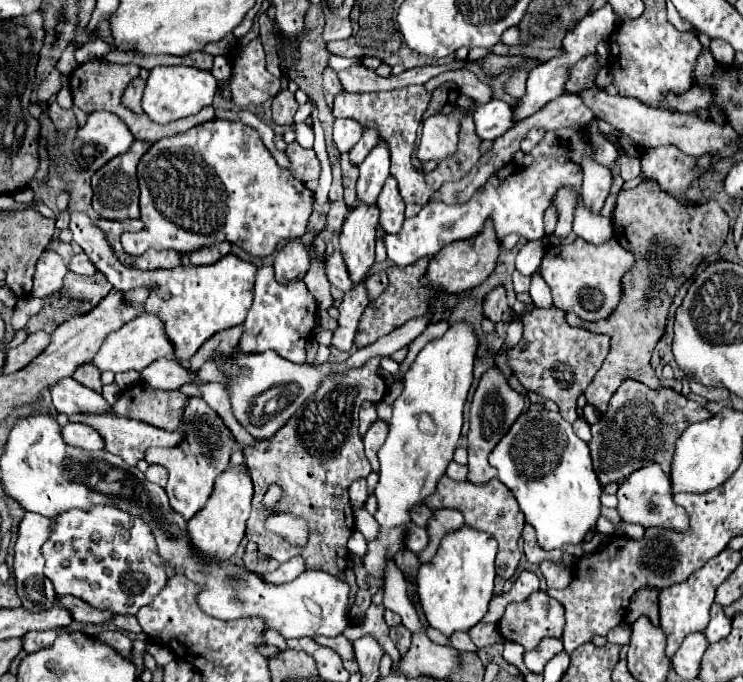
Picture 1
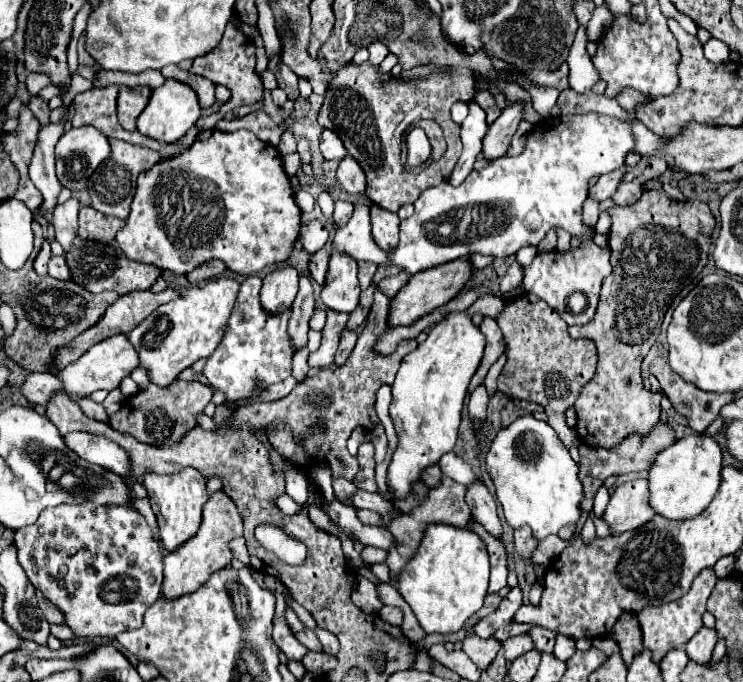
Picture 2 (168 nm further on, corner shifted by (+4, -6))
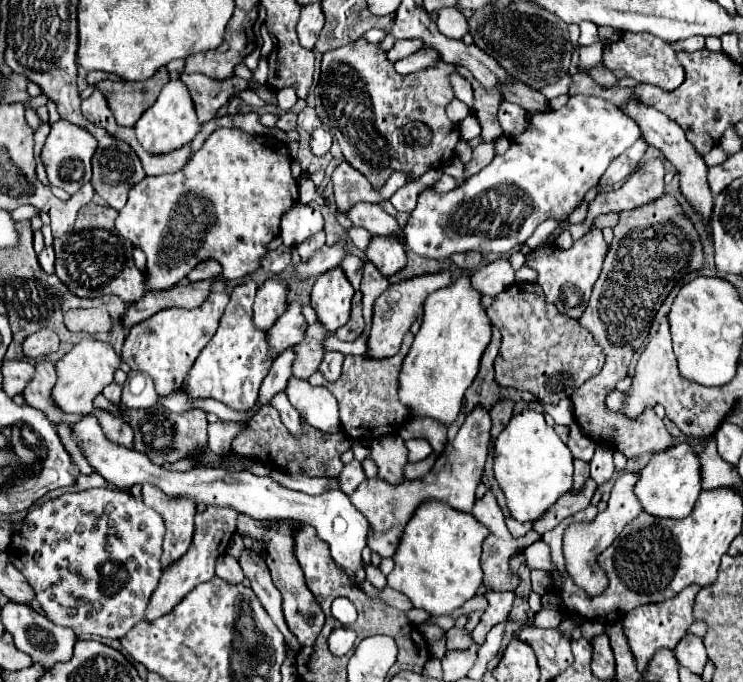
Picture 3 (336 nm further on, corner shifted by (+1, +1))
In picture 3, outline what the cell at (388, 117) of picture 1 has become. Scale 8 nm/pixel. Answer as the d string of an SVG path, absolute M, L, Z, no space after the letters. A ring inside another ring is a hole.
M361 37L347 47L339 47L323 55L321 81L313 89L317 97L315 111L319 119L323 121L323 127L331 131L331 135L339 141L345 161L349 161L357 171L361 171L375 189L383 187L387 179L393 175L393 171L407 171L409 173L407 183L411 183L411 179L419 179L419 175L423 175L429 169L447 167L451 159L455 157L455 147L461 135L459 135L459 127L451 123L449 117L445 115L447 103L455 97L451 91L451 81L449 81L453 71L455 71L455 65L445 63L443 59L437 59L433 67L427 67L409 75L399 75L393 69L393 63L387 59L387 55L379 51L377 45L371 45ZM415 121L423 121L433 129L431 145L421 147L417 143L411 143L409 137L405 137L403 133L405 125L415 123Z

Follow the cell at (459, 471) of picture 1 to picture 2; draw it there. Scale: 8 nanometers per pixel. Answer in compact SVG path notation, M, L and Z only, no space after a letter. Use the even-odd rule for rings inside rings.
M438 464L428 466L428 468L420 474L420 480L422 480L426 486L436 486L436 482L440 482L440 478L442 478L442 470L440 470Z

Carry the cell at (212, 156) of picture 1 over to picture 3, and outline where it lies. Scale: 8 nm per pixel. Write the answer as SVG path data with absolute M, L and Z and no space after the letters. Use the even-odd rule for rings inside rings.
M237 127L215 129L203 147L175 175L145 177L129 191L127 205L115 219L115 229L147 255L147 289L177 285L197 263L215 259L223 265L225 279L251 275L261 267L267 245L279 235L281 217L297 205L299 185L291 175L289 147L275 137L255 137Z

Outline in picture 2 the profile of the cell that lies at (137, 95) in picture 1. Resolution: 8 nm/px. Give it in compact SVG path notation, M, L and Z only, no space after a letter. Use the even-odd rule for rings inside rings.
M120 86L118 90L118 122L124 130L136 130L136 118L146 108L148 98L152 96L150 86Z

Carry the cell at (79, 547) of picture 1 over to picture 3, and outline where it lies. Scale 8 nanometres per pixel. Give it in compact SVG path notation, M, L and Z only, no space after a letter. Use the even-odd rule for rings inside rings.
M89 489L65 493L29 511L25 525L11 537L7 549L11 563L25 575L37 593L39 605L55 625L69 627L75 635L101 635L121 639L133 625L143 621L149 599L161 579L161 543L165 527L157 511L121 489Z

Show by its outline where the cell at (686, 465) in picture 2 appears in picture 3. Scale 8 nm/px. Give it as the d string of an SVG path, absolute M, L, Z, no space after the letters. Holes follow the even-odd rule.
M687 441L671 445L667 451L655 453L645 469L639 473L639 481L635 485L635 495L639 497L643 509L655 517L669 519L685 519L691 515L699 493L701 493L701 473L699 473L699 457L691 449Z

